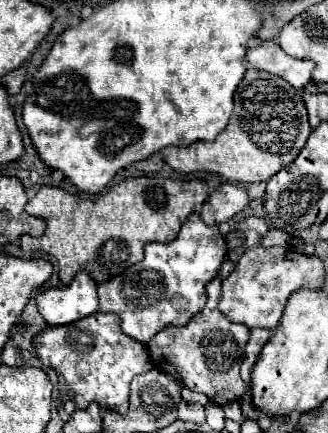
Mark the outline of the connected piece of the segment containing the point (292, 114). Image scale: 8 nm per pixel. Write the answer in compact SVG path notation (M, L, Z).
M247 69L235 91L235 117L213 143L195 143L191 147L165 147L163 161L177 173L207 171L225 177L231 183L269 181L303 149L311 133L307 109L301 91L293 89L285 79L259 69Z

